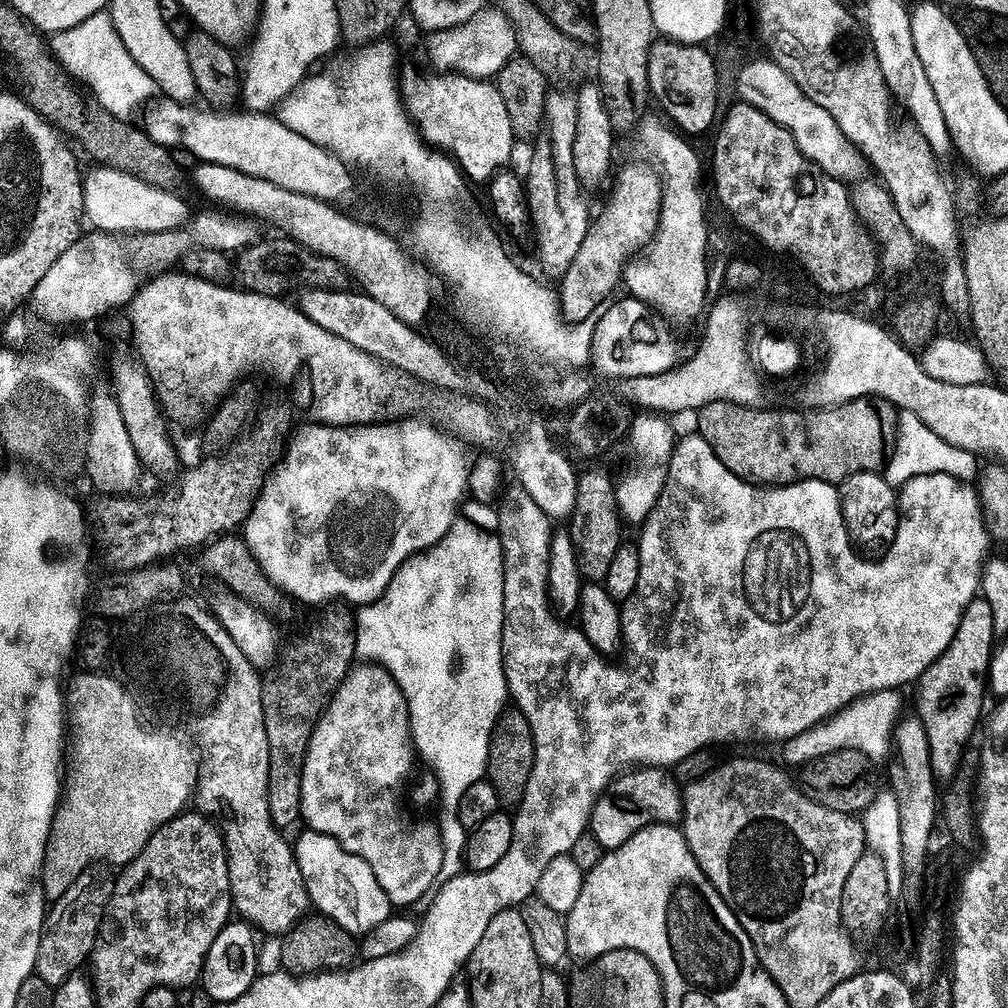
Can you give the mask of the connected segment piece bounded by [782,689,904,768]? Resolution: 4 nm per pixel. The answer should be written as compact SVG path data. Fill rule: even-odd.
M892 689L856 699L850 706L818 727L785 741L782 746L785 762L800 768L817 758L824 758L840 751L855 751L873 765L882 761L885 763L892 752L895 729L904 714L902 696L903 693L899 689Z

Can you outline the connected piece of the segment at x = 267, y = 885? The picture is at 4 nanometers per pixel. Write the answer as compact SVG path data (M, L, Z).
M193 606L188 614L198 616L196 624L226 652L226 666L230 666L230 682L220 710L214 718L206 718L210 722L194 741L195 747L200 748L200 789L197 792L195 789L194 800L200 803L201 813L215 818L220 812L225 820L222 835L228 851L235 913L262 934L282 936L306 918L312 907L293 845L284 841L285 833L278 830L270 818L270 742L266 742L262 712L264 681L258 669L248 663L246 654L236 651L234 638L226 634L211 611Z

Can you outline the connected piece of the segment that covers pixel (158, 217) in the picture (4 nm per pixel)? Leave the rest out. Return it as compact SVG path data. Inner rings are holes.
M101 167L95 170L89 175L87 173L83 181L85 217L97 231L148 235L181 231L186 228L187 222L189 225L192 213L181 195L162 191L116 168Z

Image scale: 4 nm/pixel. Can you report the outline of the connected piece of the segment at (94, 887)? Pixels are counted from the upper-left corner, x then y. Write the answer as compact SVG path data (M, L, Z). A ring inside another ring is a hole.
M102 862L92 864L82 872L70 891L47 909L42 942L38 946L38 962L36 963L35 975L40 976L42 982L46 982L54 990L61 988L70 976L75 976L81 971L80 967L83 964L85 967L91 961L92 952L96 949L96 939L104 921L104 913L108 910L108 900L116 889L115 877L115 873L109 865Z

